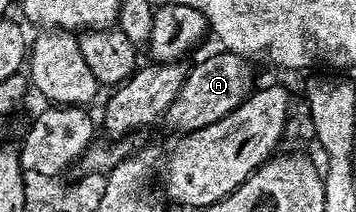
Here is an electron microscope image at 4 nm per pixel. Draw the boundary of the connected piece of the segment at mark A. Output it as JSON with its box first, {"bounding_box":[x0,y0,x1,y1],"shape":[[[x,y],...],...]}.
{"bounding_box":[165,52,252,135],"shape":[[[218,52],[188,68],[181,91],[165,114],[165,122],[167,121],[169,128],[180,129],[178,132],[183,135],[204,129],[209,127],[209,123],[217,123],[217,119],[225,119],[225,115],[229,115],[242,101],[251,96],[252,62],[236,53]]]}

